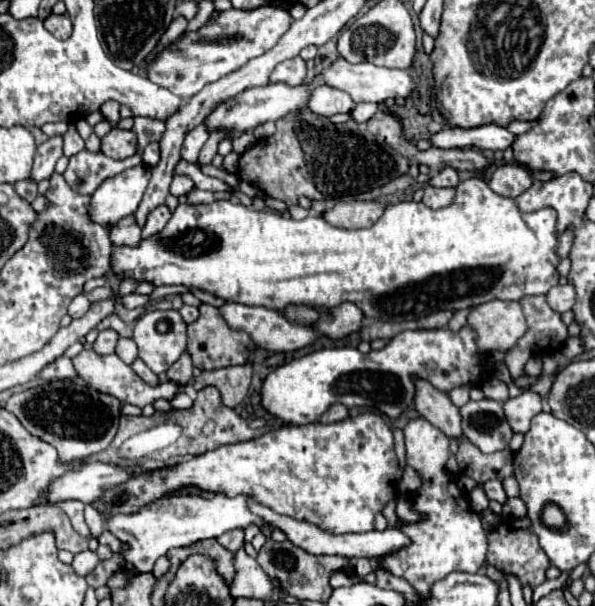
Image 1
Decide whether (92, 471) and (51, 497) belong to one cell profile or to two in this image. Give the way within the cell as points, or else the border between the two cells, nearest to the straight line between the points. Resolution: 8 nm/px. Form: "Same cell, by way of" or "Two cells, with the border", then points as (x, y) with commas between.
Same cell, by way of (71, 487)

